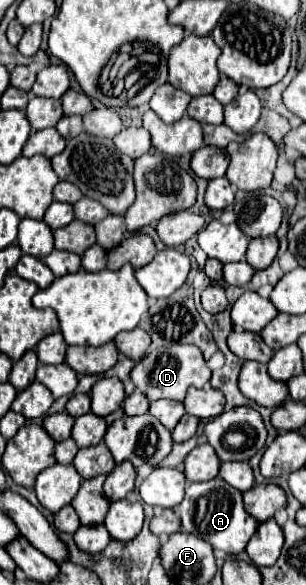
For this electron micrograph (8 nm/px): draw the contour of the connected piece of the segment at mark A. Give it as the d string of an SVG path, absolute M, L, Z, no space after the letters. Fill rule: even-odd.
M213 478L209 482L187 484L183 502L179 506L175 506L173 510L181 518L183 530L207 540L215 550L223 550L231 556L243 552L249 538L257 530L257 522L243 508L241 492L233 486L229 486L221 478Z

